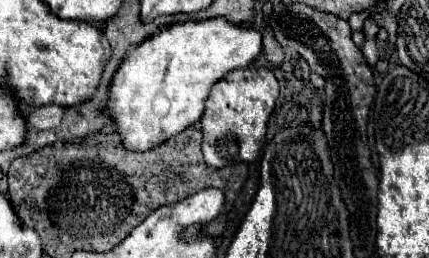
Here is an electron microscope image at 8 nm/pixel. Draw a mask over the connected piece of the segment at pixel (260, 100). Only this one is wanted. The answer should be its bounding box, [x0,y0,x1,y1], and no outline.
[200,67,278,167]

